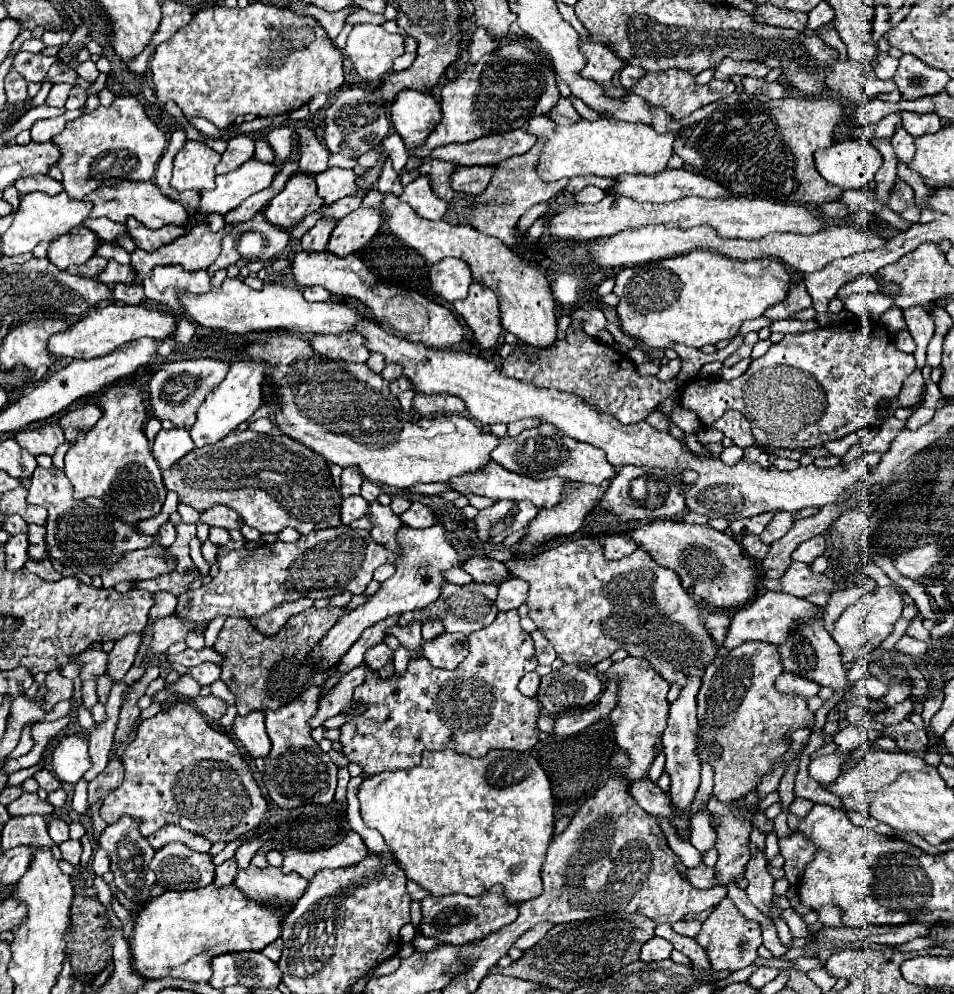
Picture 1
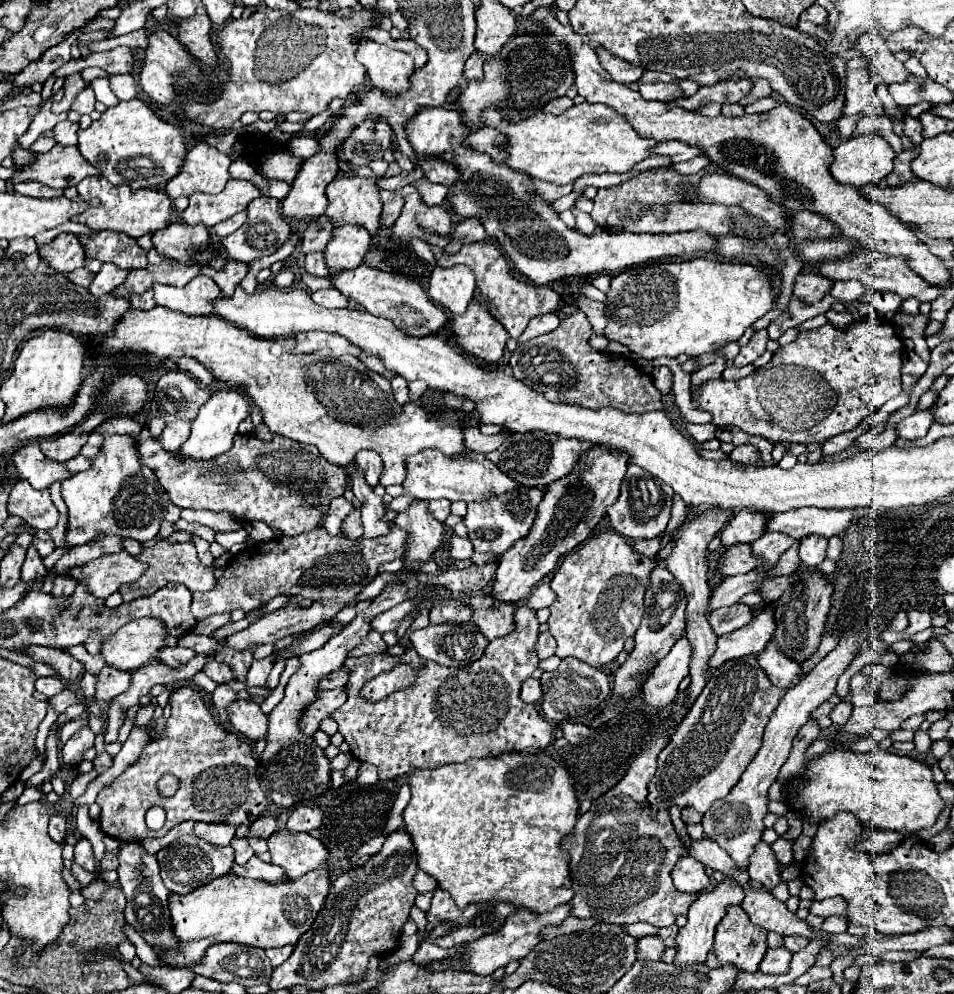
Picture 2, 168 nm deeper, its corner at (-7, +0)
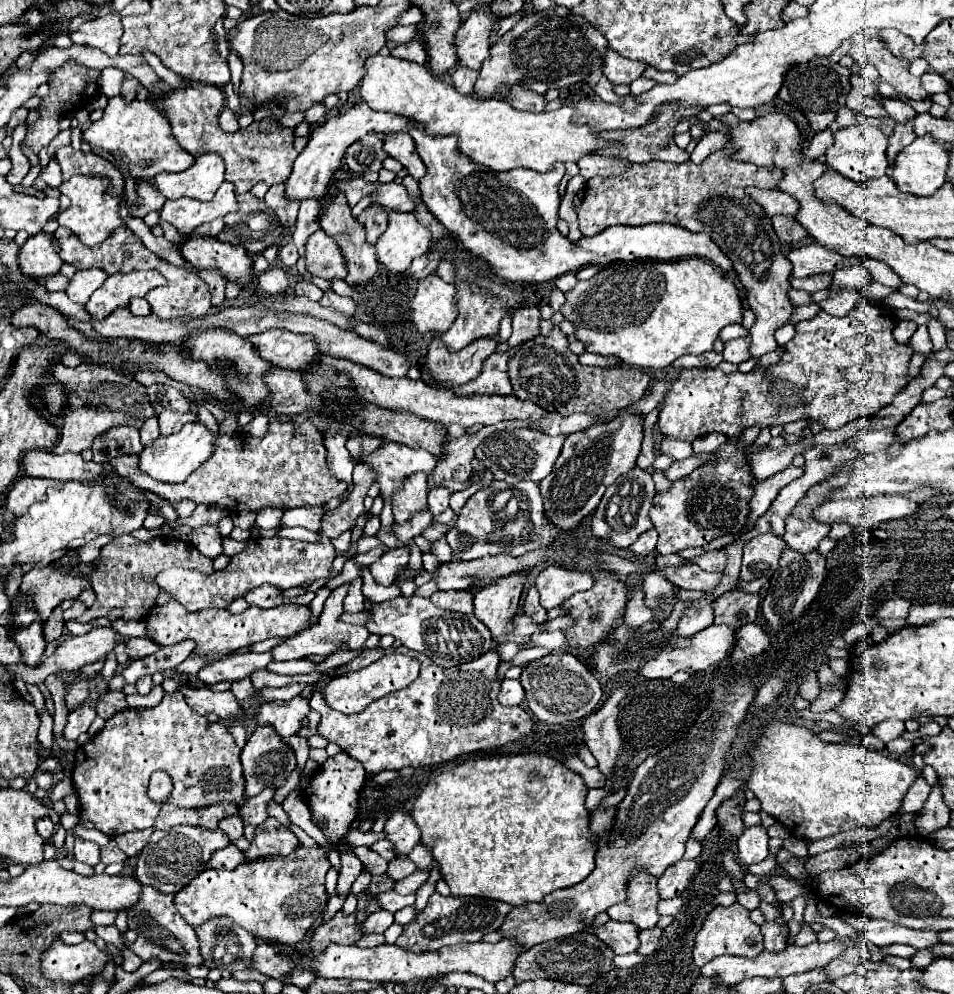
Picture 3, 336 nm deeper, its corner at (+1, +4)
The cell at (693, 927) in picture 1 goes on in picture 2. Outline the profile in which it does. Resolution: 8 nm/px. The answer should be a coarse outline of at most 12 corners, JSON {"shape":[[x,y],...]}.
{"shape":[[673,924],[669,928],[659,928],[657,936],[667,944],[675,944],[679,928]]}

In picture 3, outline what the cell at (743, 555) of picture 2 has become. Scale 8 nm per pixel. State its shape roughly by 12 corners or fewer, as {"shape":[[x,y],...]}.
{"shape":[[723,550],[705,552],[693,562],[705,572],[721,572],[727,564]]}

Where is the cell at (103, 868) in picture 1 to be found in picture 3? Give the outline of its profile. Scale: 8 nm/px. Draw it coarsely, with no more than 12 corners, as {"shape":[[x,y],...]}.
{"shape":[[111,838],[101,848],[101,862],[125,862],[127,856]]}

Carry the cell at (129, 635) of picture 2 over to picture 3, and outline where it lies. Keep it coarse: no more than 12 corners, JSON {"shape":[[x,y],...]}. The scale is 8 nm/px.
{"shape":[[93,628],[63,640],[41,668],[7,665],[15,680],[41,684],[79,670],[117,646],[117,630]]}

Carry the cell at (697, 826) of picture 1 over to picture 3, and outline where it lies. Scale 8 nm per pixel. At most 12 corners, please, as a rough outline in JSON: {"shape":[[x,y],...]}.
{"shape":[[685,898],[661,900],[659,914],[675,916],[683,906]]}

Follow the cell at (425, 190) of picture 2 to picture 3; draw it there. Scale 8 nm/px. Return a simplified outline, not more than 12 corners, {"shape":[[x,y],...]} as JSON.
{"shape":[[399,182],[381,184],[375,202],[399,212],[413,212],[417,202]]}

